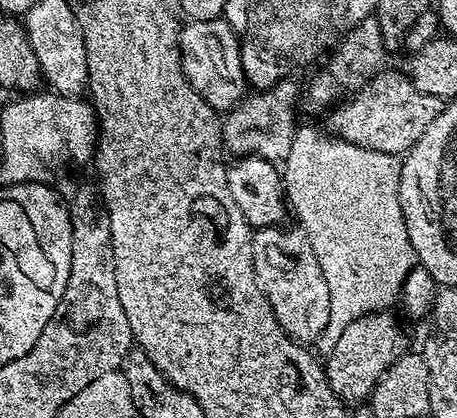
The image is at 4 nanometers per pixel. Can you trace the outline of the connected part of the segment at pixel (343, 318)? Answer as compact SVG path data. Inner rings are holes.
M298 126L297 134L293 136L293 144L289 150L289 155L283 161L283 186L285 189L285 197L290 208L297 210L296 222L299 224L300 230L304 231L305 236L309 238L311 249L315 253L315 257L319 261L319 269L323 269L323 278L327 280L327 293L331 293L331 317L327 321L327 329L323 329L323 333L319 336L319 344L321 343L322 352L328 353L333 348L335 341L339 341L339 337L343 337L343 331L347 329L356 319L362 318L364 315L376 315L384 312L393 302L398 302L399 296L402 294L402 287L406 277L412 273L415 268L415 256L413 254L413 246L407 237L407 225L403 221L403 209L399 205L399 177L401 176L401 159L396 155L387 155L378 151L363 149L359 145L351 145L347 141L330 137L328 134L316 131L313 127Z

